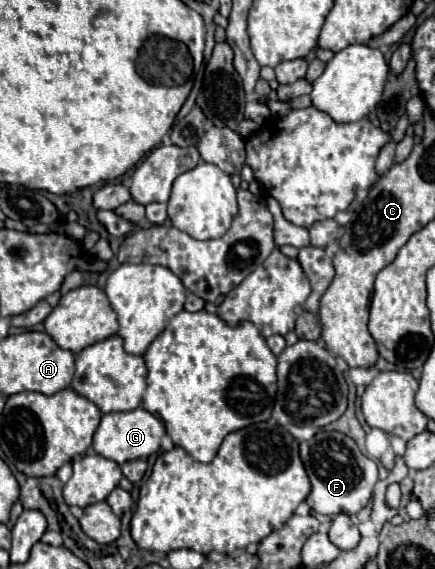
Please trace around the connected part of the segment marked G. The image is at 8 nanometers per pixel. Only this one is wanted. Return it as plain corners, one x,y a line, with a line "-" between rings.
136,408
130,412
110,412
102,416
102,422
94,434
94,444
92,448
104,456
110,458
118,464
138,460
138,458
148,458
150,454
156,454
160,450
160,440
164,436
164,422
144,408

